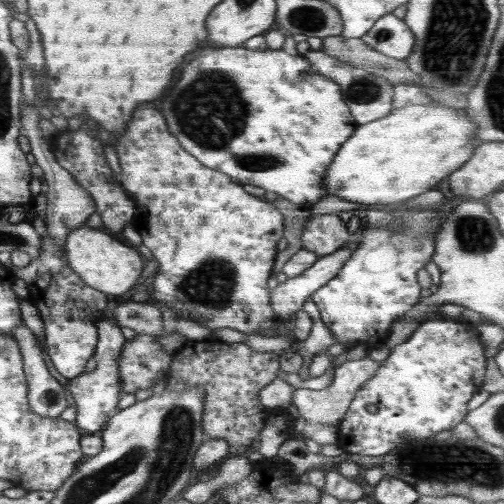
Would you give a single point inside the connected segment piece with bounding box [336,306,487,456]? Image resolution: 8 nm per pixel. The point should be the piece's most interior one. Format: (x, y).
(424, 385)

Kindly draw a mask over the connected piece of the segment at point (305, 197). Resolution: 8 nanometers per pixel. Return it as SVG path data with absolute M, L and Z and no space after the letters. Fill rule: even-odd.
M234 46L234 48L218 48L218 50L204 50L196 60L192 60L180 74L180 80L176 82L176 86L164 96L162 100L162 112L164 118L168 122L168 130L174 134L175 138L180 140L182 148L186 150L203 166L208 166L213 170L224 172L232 178L240 178L240 184L255 184L265 191L276 193L282 198L290 201L292 204L300 207L311 207L322 198L327 197L329 193L325 190L324 176L326 176L327 169L340 151L342 144L348 140L352 133L359 128L356 119L351 115L348 105L343 101L340 85L336 81L325 77L316 72L310 76L304 76L302 72L311 68L311 64L306 60L306 57L299 55L287 54L283 49L272 50L252 50L242 46Z

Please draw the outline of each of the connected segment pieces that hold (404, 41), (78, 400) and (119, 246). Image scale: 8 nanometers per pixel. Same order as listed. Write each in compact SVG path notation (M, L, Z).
M392 12L376 20L361 39L374 50L398 60L408 58L416 44L412 29Z
M105 312L97 319L98 342L94 357L96 358L96 367L92 371L80 373L75 379L70 379L68 383L69 399L76 404L76 423L80 430L96 433L101 431L106 418L114 416L118 412L118 400L122 395L122 385L120 385L120 369L118 369L118 360L122 354L122 347L125 344L124 335L118 324L112 324L110 318L107 318Z
M80 225L66 235L66 264L86 286L105 295L122 295L136 286L146 262L142 254L132 247L109 237L98 229Z

